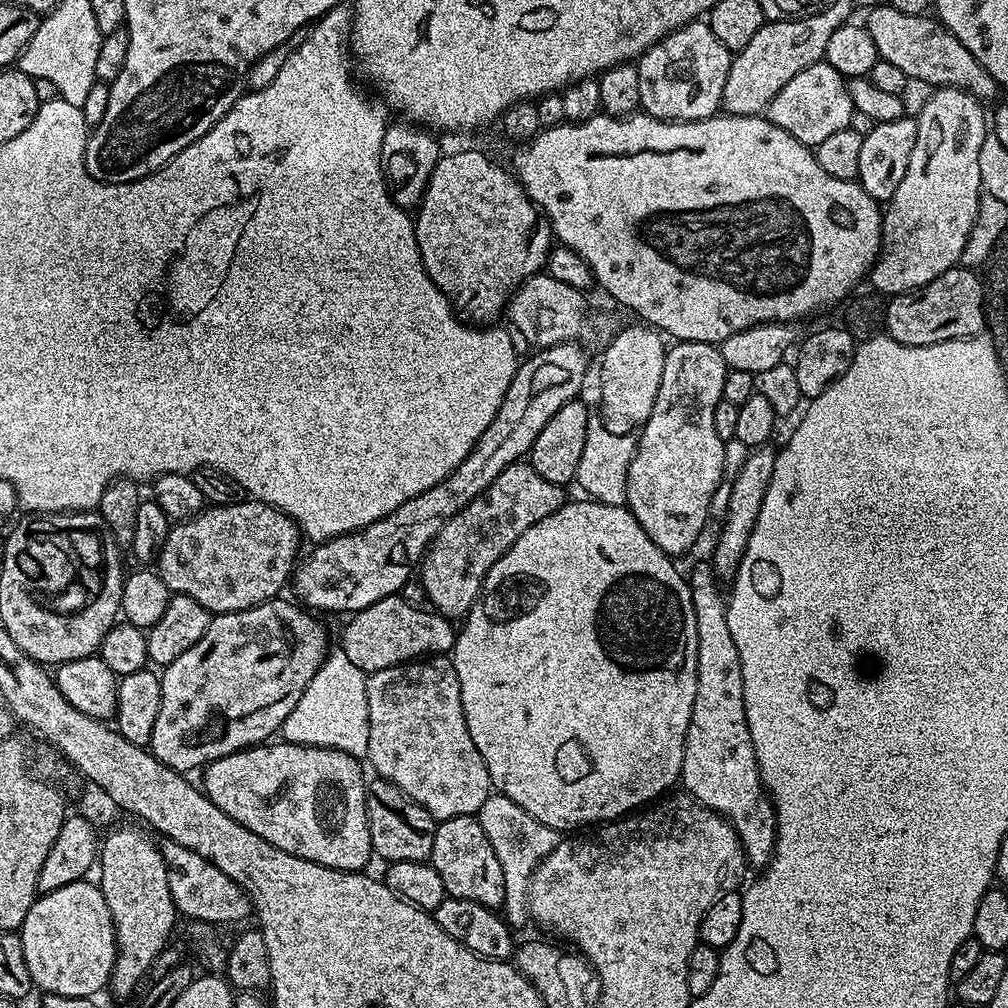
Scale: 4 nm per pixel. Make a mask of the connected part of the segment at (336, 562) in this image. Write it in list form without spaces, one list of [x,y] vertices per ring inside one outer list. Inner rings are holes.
[[[576,342],[555,344],[533,351],[529,360],[521,359],[510,382],[510,390],[506,390],[506,398],[502,398],[502,406],[498,406],[498,414],[494,414],[494,422],[490,422],[490,426],[486,428],[482,438],[478,438],[474,450],[466,454],[464,461],[450,475],[442,478],[438,486],[430,486],[430,490],[410,498],[410,502],[402,502],[402,506],[386,514],[386,518],[361,528],[358,532],[347,532],[345,536],[336,536],[333,540],[317,543],[313,547],[316,549],[308,557],[305,555],[294,569],[295,599],[317,613],[351,614],[366,610],[366,606],[374,606],[374,602],[382,598],[403,593],[403,588],[407,586],[411,576],[413,579],[438,530],[442,530],[442,526],[446,526],[446,522],[450,522],[450,518],[454,518],[454,514],[458,514],[462,506],[470,506],[470,502],[474,502],[474,498],[478,498],[478,494],[482,494],[482,490],[486,490],[486,486],[490,486],[490,482],[494,482],[494,478],[498,478],[498,474],[502,474],[506,466],[523,461],[532,451],[534,438],[542,434],[542,426],[546,426],[546,422],[554,418],[554,414],[558,414],[558,410],[562,410],[566,402],[581,395],[584,375],[588,372],[588,356],[578,345]]]

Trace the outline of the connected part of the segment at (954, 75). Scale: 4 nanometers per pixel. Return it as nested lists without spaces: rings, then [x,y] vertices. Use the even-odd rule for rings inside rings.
[[[890,4],[869,11],[866,27],[874,40],[879,59],[893,63],[910,80],[920,80],[932,88],[951,87],[966,90],[978,101],[988,104],[1000,94],[997,81],[970,54],[958,38],[933,17],[904,15]]]

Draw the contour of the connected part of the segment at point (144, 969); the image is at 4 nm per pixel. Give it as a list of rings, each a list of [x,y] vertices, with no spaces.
[[[116,828],[105,840],[103,837],[98,848],[98,887],[102,898],[106,898],[116,931],[116,965],[108,979],[108,988],[116,996],[128,996],[145,983],[151,964],[166,947],[164,939],[178,921],[166,878],[166,862],[157,841],[148,840],[149,833],[140,828]]]

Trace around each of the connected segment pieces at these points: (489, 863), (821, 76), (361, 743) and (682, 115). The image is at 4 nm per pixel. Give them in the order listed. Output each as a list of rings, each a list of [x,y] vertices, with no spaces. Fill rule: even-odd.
[[[459,816],[437,823],[430,863],[434,870],[438,870],[447,895],[478,902],[493,910],[503,905],[502,866],[498,863],[498,854],[494,854],[494,846],[490,846],[476,816]]]
[[[821,62],[802,70],[802,74],[794,74],[794,78],[778,90],[776,97],[768,103],[766,118],[774,126],[786,130],[786,134],[798,138],[798,142],[815,146],[830,134],[850,128],[852,112],[852,99],[845,76],[834,66]]]
[[[343,650],[329,651],[324,665],[314,674],[310,686],[306,686],[298,706],[294,706],[290,718],[280,727],[279,735],[290,744],[333,748],[357,758],[367,757],[370,742],[367,685],[366,673],[350,662]]]
[[[703,19],[683,24],[639,57],[636,69],[640,108],[656,120],[705,120],[717,115],[732,58],[733,53],[714,38],[714,30]]]

